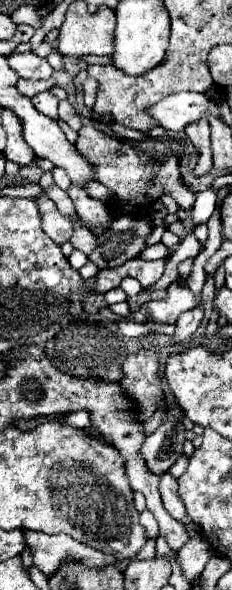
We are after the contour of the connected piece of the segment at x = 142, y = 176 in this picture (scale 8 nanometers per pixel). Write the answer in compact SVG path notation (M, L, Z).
M83 124L79 130L79 140L77 140L77 150L97 168L95 180L105 184L111 192L117 196L117 204L121 206L141 206L141 204L151 204L155 202L161 194L171 194L181 208L191 208L195 202L195 192L187 190L181 184L179 176L179 162L177 154L181 152L181 144L171 144L171 158L165 162L155 162L145 150L139 146L133 146L129 142L117 140L117 136L105 134L103 130L97 130L91 124Z

